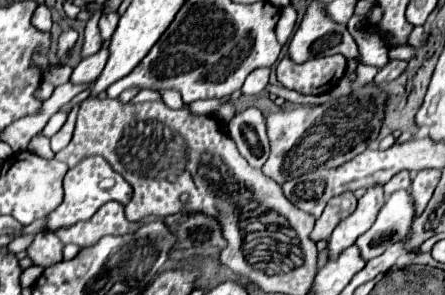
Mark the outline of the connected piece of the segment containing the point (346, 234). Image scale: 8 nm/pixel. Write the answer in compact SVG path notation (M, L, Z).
M382 186L378 188L370 188L360 200L358 200L358 208L352 216L348 216L346 220L342 220L336 230L332 232L330 240L328 240L328 258L338 258L338 254L342 250L346 250L348 246L352 246L356 242L358 236L362 236L376 220L378 210L384 204L384 194L382 194Z

